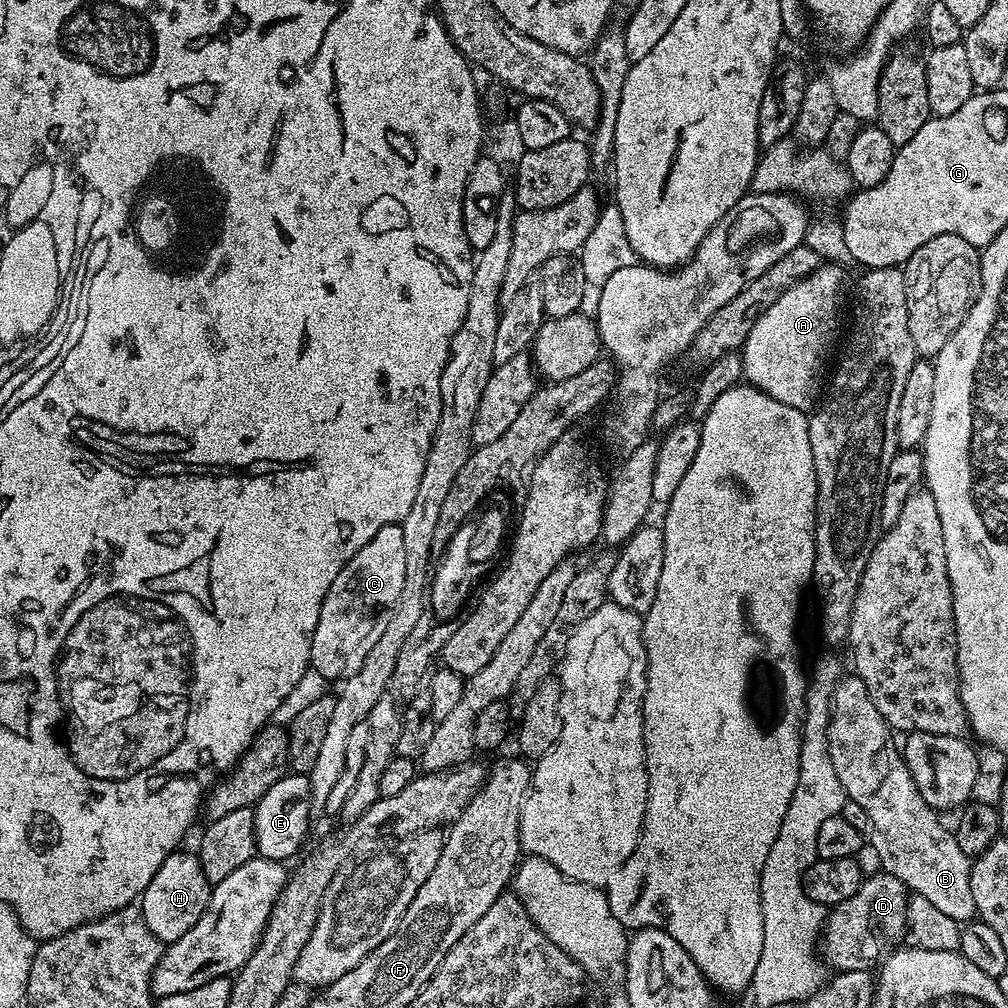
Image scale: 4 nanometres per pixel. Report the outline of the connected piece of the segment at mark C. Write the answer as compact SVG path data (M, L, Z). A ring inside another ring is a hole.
M387 524L346 562L346 566L330 582L326 598L322 602L322 614L318 614L318 626L314 626L314 638L310 646L311 671L322 674L329 682L343 682L362 670L366 654L374 642L382 638L398 598L402 598L402 586L406 586L406 549L400 524Z

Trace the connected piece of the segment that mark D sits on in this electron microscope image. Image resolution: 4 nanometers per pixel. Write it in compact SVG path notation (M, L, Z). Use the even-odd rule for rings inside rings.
M881 870L875 875L861 879L858 890L850 894L846 902L835 905L827 913L822 925L823 963L836 972L867 969L872 966L868 964L874 963L876 959L877 963L885 951L884 940L896 940L908 931L906 906L909 895L904 883L889 872ZM876 932L881 937L876 936Z

